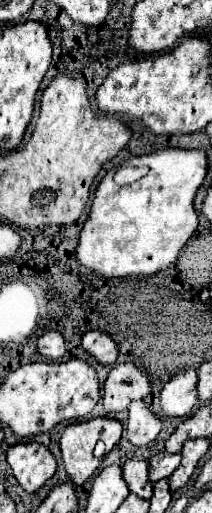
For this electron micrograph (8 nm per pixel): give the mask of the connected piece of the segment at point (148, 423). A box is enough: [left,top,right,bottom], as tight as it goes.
[126,401,162,447]

